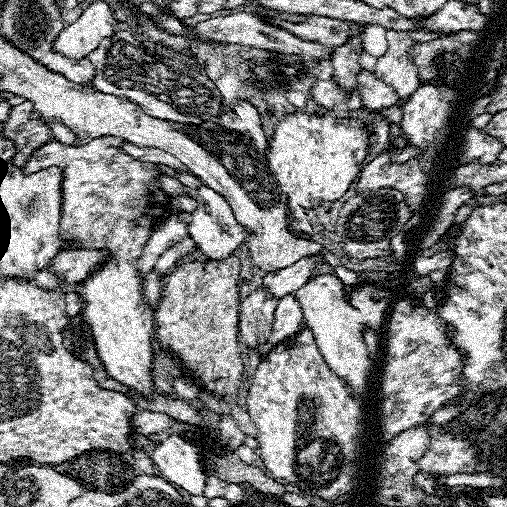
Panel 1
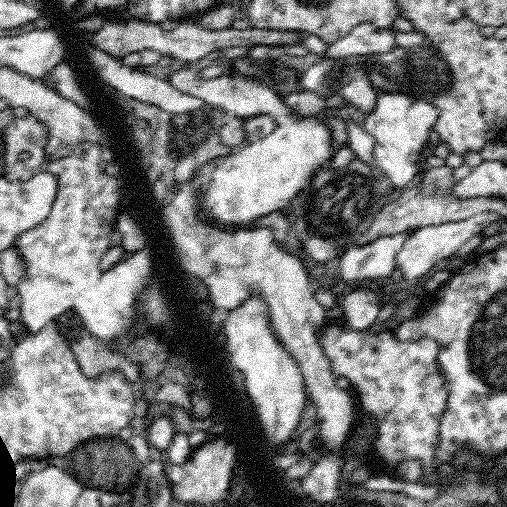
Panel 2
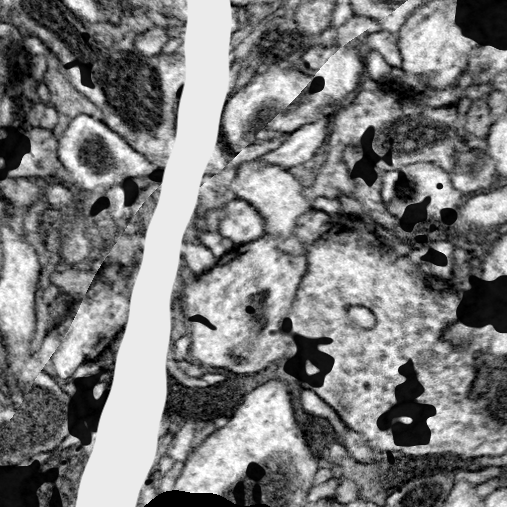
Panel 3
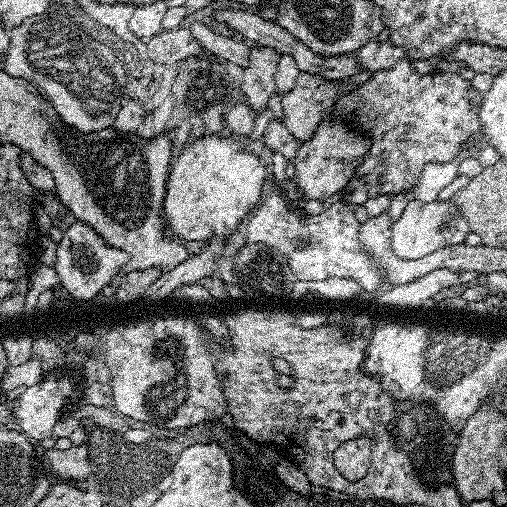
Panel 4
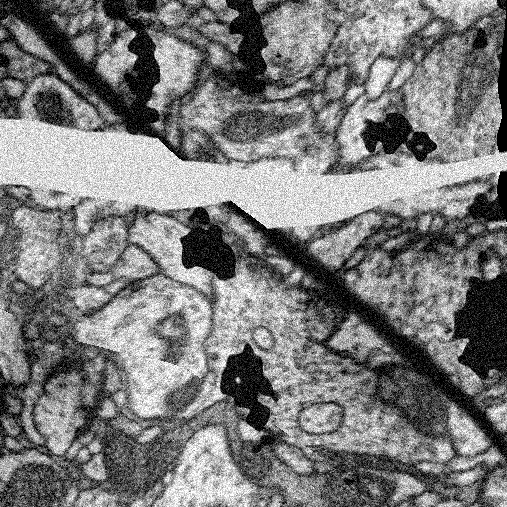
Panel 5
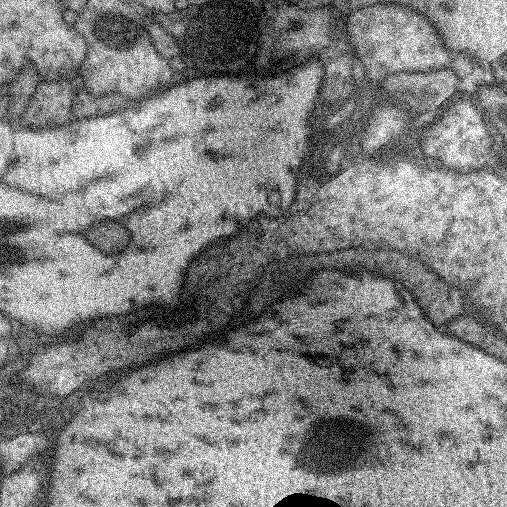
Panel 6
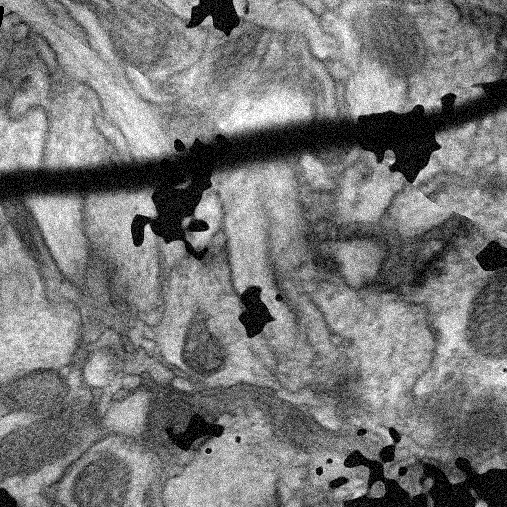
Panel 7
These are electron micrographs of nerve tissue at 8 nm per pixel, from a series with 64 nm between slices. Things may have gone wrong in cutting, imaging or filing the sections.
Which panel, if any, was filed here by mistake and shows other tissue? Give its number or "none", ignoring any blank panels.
6

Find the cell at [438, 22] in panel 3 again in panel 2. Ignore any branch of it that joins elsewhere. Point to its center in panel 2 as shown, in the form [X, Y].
[400, 128]

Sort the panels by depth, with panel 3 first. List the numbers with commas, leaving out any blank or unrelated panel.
3, 5, 4, 1, 7, 2

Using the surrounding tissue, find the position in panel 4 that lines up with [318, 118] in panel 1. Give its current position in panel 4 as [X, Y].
[221, 150]

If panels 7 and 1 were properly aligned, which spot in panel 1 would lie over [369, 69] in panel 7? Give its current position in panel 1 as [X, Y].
[427, 103]

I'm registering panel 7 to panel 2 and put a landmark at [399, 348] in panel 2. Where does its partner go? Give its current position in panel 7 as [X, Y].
[398, 310]

